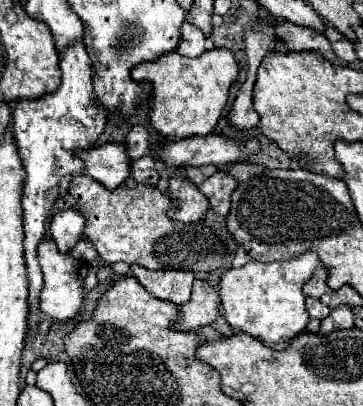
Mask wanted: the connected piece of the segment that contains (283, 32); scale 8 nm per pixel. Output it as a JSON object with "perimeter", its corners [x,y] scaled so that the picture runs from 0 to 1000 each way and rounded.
{"perimeter":[[[777,49],[760,79],[766,79],[766,94],[782,103],[782,113],[804,128],[882,128],[915,158],[942,158],[937,143],[920,138],[920,123],[909,123],[909,103],[898,103],[898,89],[860,69],[832,69],[793,49],[788,54]]]}

